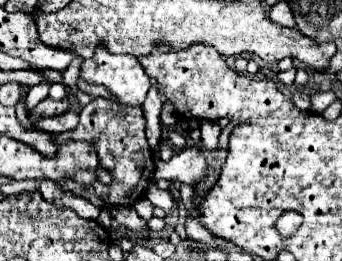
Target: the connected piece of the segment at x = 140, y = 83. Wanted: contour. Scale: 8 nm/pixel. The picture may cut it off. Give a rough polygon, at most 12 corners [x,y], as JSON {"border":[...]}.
{"border":[[103,48],[81,78],[121,106],[141,106],[151,80],[135,56]]}

